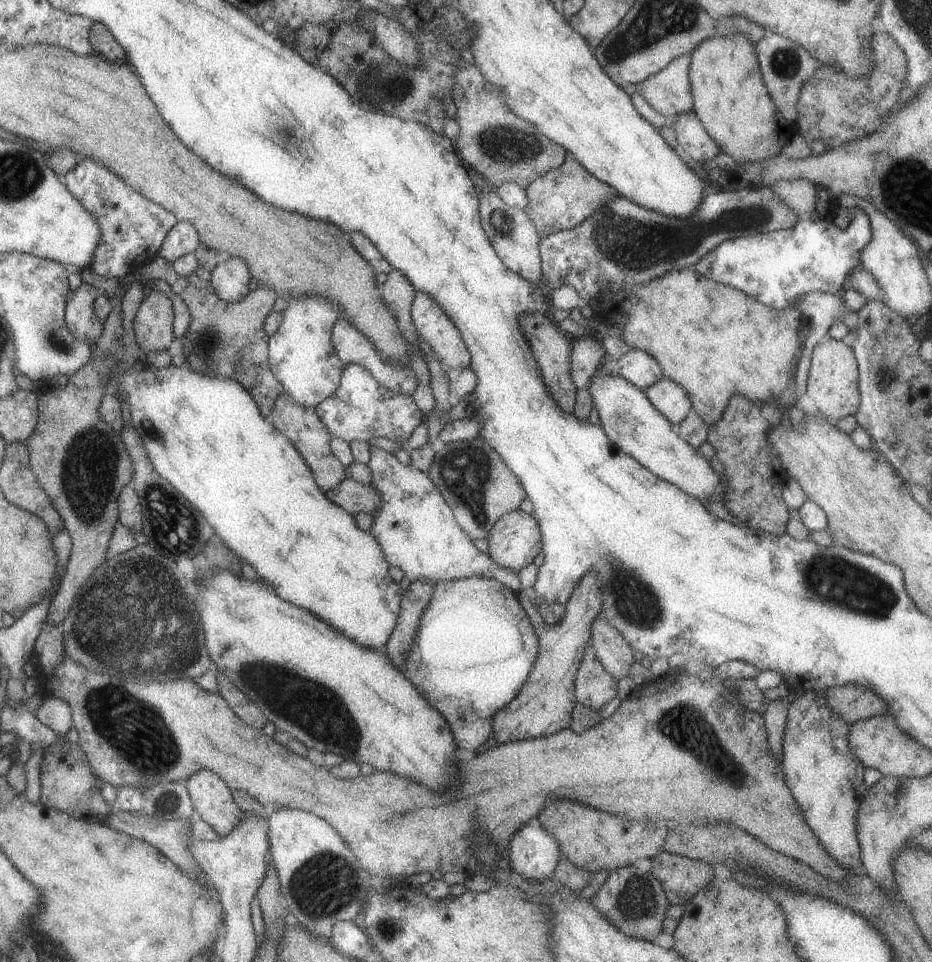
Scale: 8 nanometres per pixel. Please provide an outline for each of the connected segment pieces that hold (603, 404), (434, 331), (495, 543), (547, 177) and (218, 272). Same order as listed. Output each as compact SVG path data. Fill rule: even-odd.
M595 371L588 391L597 411L600 427L606 437L625 454L634 458L655 476L674 484L701 504L706 498L719 494L722 483L711 470L707 460L676 433L675 427L649 402L647 395L617 373Z
M415 293L410 315L418 336L429 345L449 375L469 366L469 352L457 327L428 294Z
M520 508L500 516L486 538L490 559L516 573L542 550L536 520Z
M569 153L564 157L561 166L548 170L524 188L527 204L522 209L533 221L540 239L578 225L586 216L593 214L593 211L602 205L602 200L613 192L608 184L589 174Z
M228 257L210 270L209 284L214 293L228 303L237 303L250 291L250 272L246 262L239 257Z

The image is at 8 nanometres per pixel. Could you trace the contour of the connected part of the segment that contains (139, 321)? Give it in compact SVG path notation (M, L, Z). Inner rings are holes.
M153 289L147 290L132 320L135 342L140 350L144 353L167 350L175 339L172 333L173 319L169 297Z

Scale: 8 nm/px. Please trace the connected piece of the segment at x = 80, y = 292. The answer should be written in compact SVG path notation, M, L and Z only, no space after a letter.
M81 283L74 292L69 292L66 299L64 310L64 321L70 333L79 340L93 343L101 336L103 332L102 322L95 316L93 310L93 301L101 293L101 290L91 286L89 283Z

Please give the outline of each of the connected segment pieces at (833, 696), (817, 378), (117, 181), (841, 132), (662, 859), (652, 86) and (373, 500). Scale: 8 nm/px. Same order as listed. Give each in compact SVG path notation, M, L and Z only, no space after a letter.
M858 684L829 687L822 693L827 706L850 724L887 712L885 702L879 696Z
M826 337L813 347L806 378L806 394L830 421L854 416L860 403L860 394L858 366L850 346Z
M89 158L77 162L68 173L61 176L67 190L81 203L100 228L100 239L93 249L93 256L85 268L100 277L121 279L127 273L153 260L163 238L178 221L173 213L153 204L127 188L121 178L113 176Z
M877 28L872 34L870 47L873 53L874 67L868 77L851 78L827 65L819 65L815 72L802 84L795 106L797 118L795 129L806 141L816 138L823 140L827 149L850 143L858 138L877 132L882 125L882 118L899 105L897 99L901 82L906 77L906 56L901 47L883 30Z
M660 851L650 859L649 872L660 882L669 905L683 906L713 878L713 866L705 861L688 859Z
M690 56L674 58L659 72L636 84L636 92L649 106L663 116L692 110L692 94L688 79Z
M347 476L324 495L351 516L357 512L371 513L378 507L378 492L371 486L362 485Z

